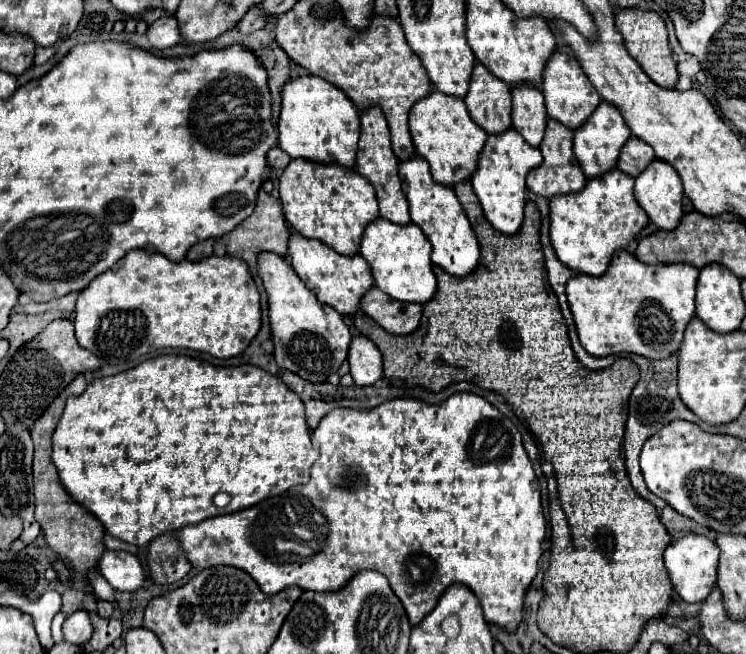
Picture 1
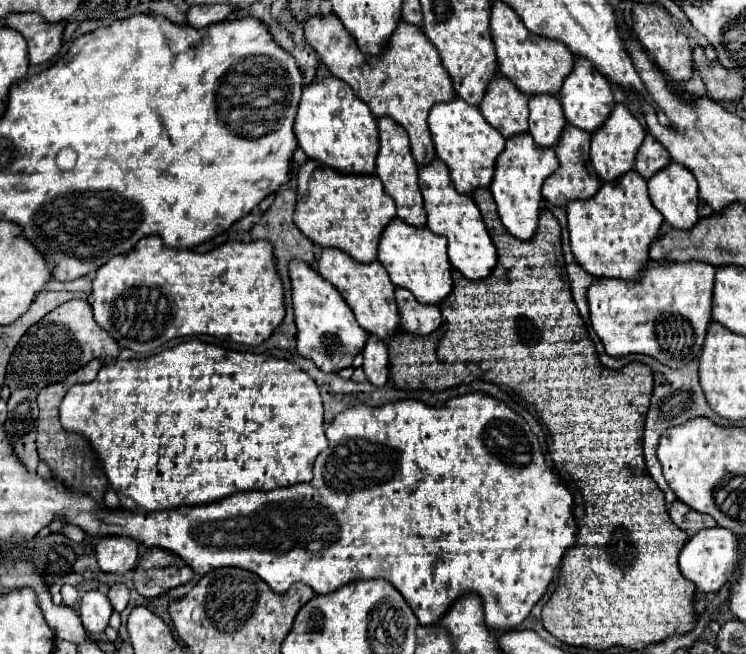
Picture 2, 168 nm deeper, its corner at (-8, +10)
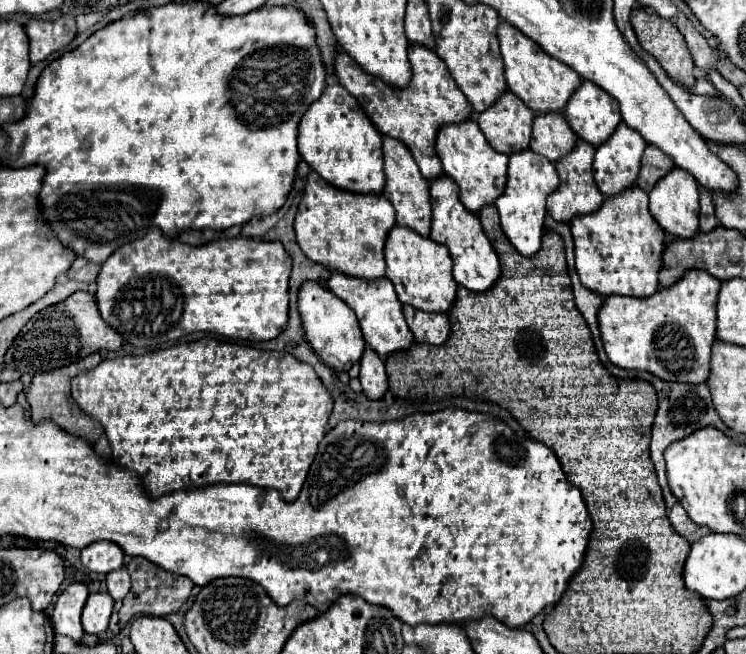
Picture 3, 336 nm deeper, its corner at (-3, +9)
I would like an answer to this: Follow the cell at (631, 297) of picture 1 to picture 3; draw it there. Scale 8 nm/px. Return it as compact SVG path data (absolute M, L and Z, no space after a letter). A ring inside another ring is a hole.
M687 271L679 283L669 289L659 289L653 297L647 299L633 299L633 297L605 297L603 307L599 309L599 329L601 339L607 351L607 357L613 365L621 369L635 369L647 371L661 381L679 381L699 385L705 383L709 377L709 361L711 361L711 347L717 341L715 337L715 305L717 305L719 281L703 271Z

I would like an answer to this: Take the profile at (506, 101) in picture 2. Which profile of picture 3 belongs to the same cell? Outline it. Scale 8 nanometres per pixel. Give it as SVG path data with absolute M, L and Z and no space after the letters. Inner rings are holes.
M507 91L487 111L479 113L477 123L493 149L511 155L529 147L533 119L535 113Z

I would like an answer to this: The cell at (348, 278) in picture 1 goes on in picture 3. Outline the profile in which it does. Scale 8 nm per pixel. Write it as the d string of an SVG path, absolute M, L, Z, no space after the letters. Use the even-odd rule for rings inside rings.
M331 273L329 277L329 289L341 297L357 315L361 323L361 331L365 337L365 343L379 355L379 357L389 357L391 353L397 351L407 351L415 337L405 321L403 315L403 303L397 299L397 293L391 285L389 279L379 279L379 281L367 281L367 279L357 279L357 277L347 277L341 273Z

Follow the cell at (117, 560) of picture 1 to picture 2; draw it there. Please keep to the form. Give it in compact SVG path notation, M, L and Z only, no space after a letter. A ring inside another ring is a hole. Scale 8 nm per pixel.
M106 536L96 544L96 558L104 572L124 574L138 562L138 542L130 536Z

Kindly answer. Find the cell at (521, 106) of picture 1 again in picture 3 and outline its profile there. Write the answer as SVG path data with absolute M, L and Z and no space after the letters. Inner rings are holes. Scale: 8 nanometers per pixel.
M541 113L535 117L533 123L531 151L557 163L573 151L577 139L579 137L573 133L563 113Z

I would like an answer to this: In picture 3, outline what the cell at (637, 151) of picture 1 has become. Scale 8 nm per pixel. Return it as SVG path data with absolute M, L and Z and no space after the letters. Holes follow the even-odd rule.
M647 145L645 153L643 153L643 161L641 161L641 173L637 179L637 187L643 189L645 193L649 193L653 189L653 185L659 179L663 179L671 169L673 169L671 157L667 157L661 149Z

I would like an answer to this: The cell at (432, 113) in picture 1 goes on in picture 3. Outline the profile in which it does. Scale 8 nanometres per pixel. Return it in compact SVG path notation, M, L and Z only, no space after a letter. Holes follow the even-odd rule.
M473 119L455 123L455 125L443 125L437 135L435 149L443 163L445 175L451 177L459 185L459 191L461 191L459 197L467 211L479 213L479 209L483 209L483 205L489 205L489 203L493 205L495 197L499 197L499 193L503 193L505 183L507 183L509 157L491 149L491 145L487 143L479 125Z

